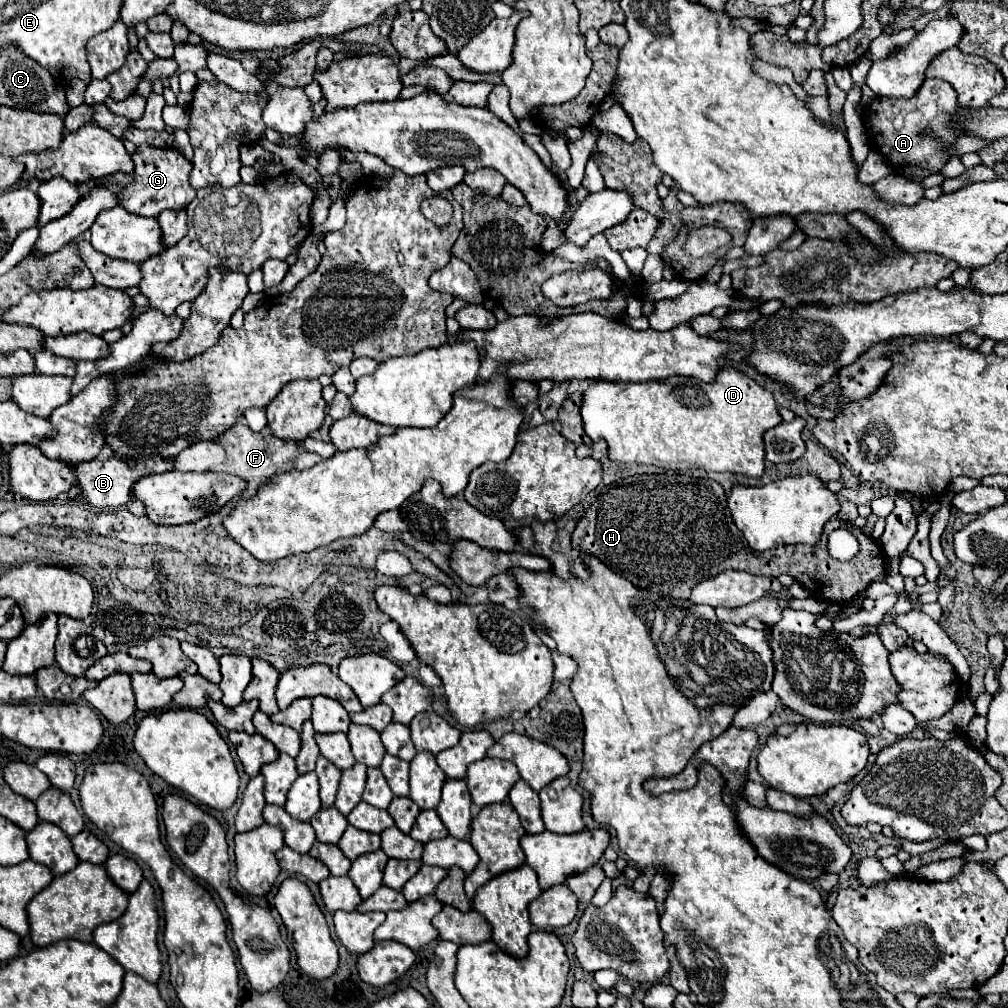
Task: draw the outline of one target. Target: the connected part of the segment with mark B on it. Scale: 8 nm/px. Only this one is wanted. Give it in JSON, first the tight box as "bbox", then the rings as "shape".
{"bbox":[74,455,172,509],"shape":[[[158,455],[152,457],[142,457],[136,461],[124,461],[120,457],[108,457],[104,461],[94,459],[88,463],[78,463],[74,469],[76,475],[76,487],[80,489],[80,495],[94,507],[98,509],[116,509],[128,501],[132,501],[132,485],[146,477],[146,475],[154,475],[154,473],[166,473],[172,469],[172,461],[170,459],[162,459]]]}

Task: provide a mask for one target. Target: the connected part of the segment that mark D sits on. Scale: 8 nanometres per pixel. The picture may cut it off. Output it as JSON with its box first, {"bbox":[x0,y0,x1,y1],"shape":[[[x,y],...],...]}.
{"bbox":[582,367,782,477],"shape":[[[722,367],[712,383],[690,377],[672,377],[666,381],[622,383],[622,381],[592,381],[582,393],[584,431],[592,441],[604,437],[608,441],[608,457],[620,463],[646,465],[676,465],[680,469],[730,471],[748,477],[764,475],[764,443],[762,435],[780,425],[782,417],[770,391],[734,367]]]}

